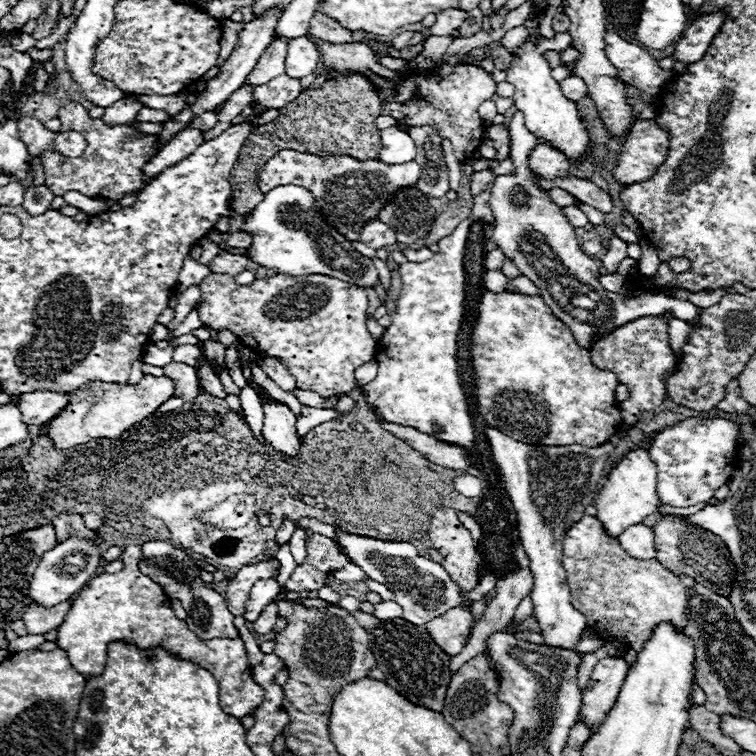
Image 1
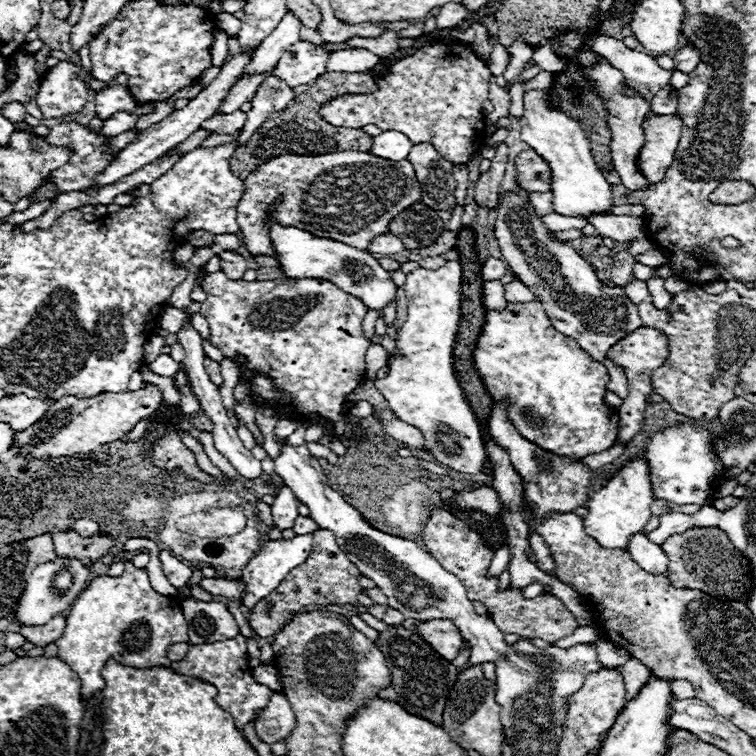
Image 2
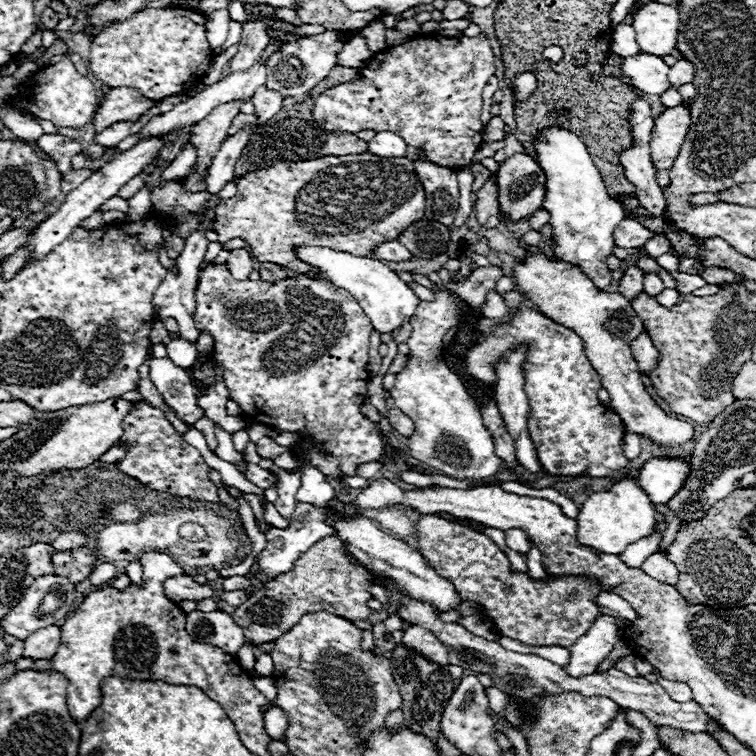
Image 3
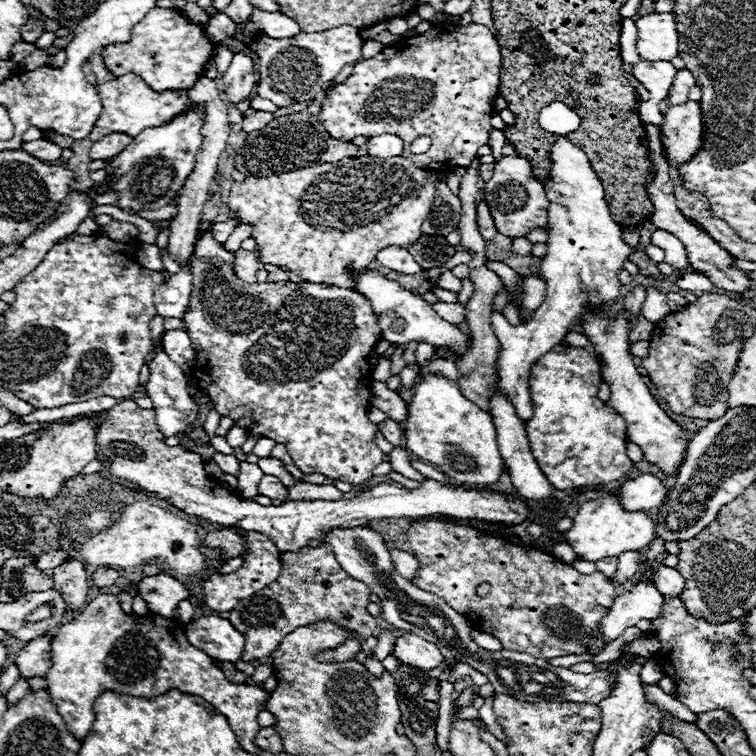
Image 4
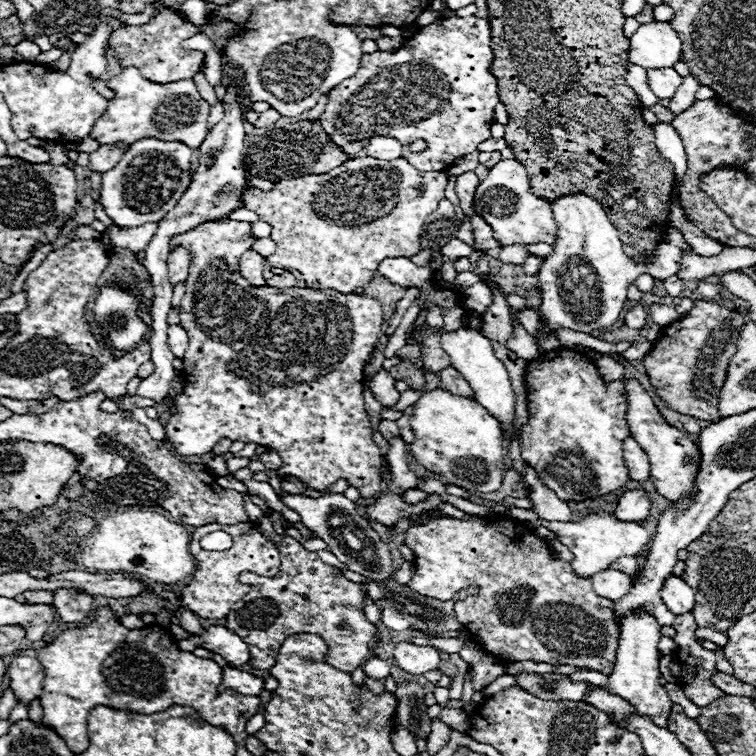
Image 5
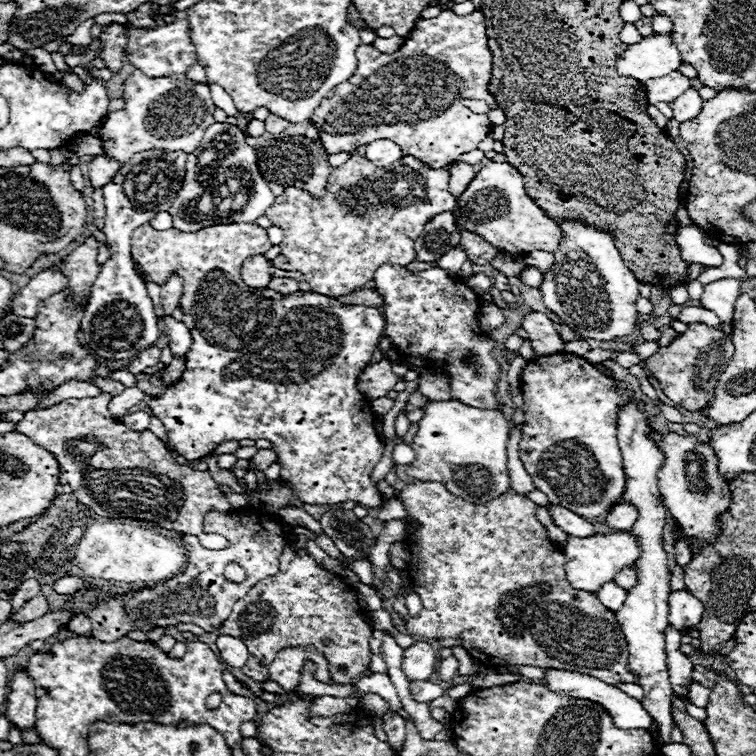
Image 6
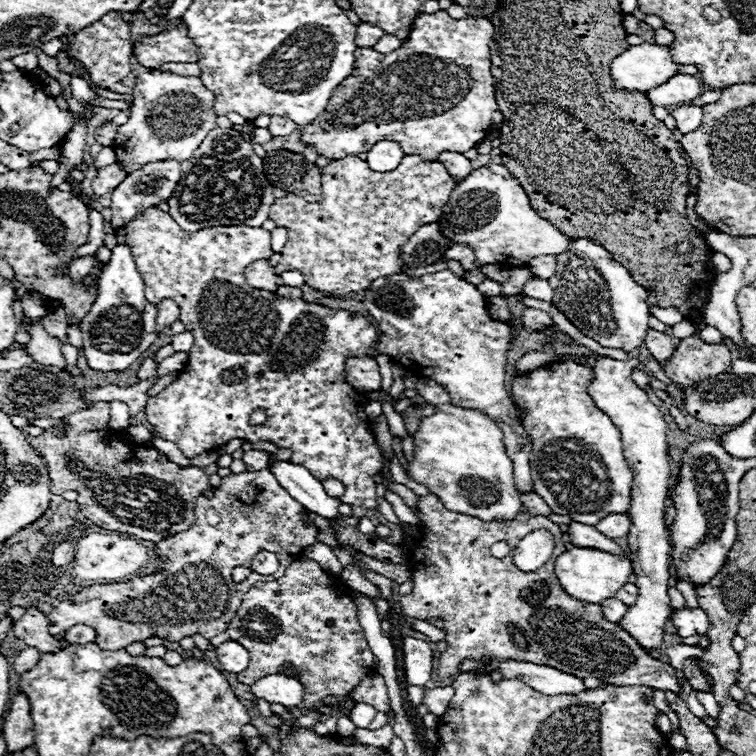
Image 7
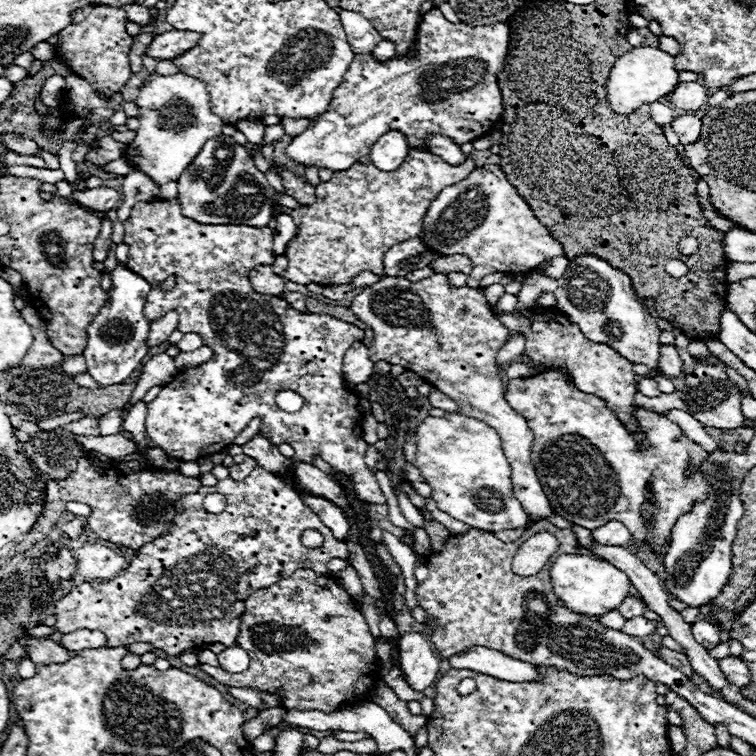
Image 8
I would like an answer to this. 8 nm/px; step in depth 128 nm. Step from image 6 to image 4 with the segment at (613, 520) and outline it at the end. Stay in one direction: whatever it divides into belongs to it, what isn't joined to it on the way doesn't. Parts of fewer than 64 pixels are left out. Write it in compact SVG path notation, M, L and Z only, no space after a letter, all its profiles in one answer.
M644 474L622 484L618 498L626 512L650 512L666 500L666 486L658 476Z

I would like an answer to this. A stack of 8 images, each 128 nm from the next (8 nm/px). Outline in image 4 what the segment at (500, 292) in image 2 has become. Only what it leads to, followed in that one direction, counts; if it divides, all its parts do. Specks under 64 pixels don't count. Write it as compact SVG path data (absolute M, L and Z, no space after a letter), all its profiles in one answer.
M558 140L552 148L552 162L550 180L544 184L550 200L550 228L546 242L548 254L542 258L540 266L540 278L546 282L546 298L536 310L534 318L520 326L510 328L502 314L492 314L492 330L500 342L500 388L514 402L516 414L524 422L532 416L532 400L528 392L532 364L560 344L574 326L580 326L582 316L590 306L610 308L616 304L620 296L618 272L624 270L624 264L636 250L622 240L620 228L604 200L604 188L596 172L592 172L586 154L580 152L572 142Z

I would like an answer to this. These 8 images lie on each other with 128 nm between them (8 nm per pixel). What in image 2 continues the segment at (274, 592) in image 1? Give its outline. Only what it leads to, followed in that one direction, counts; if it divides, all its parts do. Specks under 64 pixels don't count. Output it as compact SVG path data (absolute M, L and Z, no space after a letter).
M296 534L290 540L270 540L270 542L262 544L262 548L252 558L252 562L248 562L248 566L242 570L242 580L246 586L246 594L242 596L242 604L246 608L256 606L256 602L260 602L260 598L266 598L272 590L276 590L276 586L286 578L286 574L294 566L300 566L306 560L310 548L312 548L312 534Z

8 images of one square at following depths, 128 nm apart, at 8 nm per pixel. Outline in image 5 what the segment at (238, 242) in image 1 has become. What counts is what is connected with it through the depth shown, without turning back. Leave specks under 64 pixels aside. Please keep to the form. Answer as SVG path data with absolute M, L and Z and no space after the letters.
M362 156L346 160L328 174L280 180L272 192L256 188L244 194L244 204L272 226L272 240L278 248L268 258L270 266L298 270L310 288L354 294L376 276L384 258L412 258L420 252L422 224L438 208L446 184L448 176L444 172L420 172L406 158L384 162Z

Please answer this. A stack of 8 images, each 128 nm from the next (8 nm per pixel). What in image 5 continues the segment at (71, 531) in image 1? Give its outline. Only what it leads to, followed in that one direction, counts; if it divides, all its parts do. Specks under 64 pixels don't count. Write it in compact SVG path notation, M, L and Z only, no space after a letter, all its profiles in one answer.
M60 588L54 592L54 608L64 622L82 622L92 612L92 598L82 592Z

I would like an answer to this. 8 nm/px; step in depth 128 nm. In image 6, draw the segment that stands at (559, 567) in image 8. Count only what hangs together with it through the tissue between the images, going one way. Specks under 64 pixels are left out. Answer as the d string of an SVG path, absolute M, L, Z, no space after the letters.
M614 532L614 534L596 534L596 538L572 538L568 536L568 544L564 546L564 558L566 558L566 580L576 590L586 592L598 592L606 582L612 582L616 574L626 568L634 566L636 558L640 558L640 550L636 544L636 538L630 536L630 532Z

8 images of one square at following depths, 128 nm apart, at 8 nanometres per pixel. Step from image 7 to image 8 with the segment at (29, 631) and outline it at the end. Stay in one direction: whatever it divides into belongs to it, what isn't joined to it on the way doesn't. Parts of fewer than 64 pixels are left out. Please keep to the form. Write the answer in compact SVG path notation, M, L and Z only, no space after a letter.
M28 638L26 640L26 656L34 664L64 664L72 652L64 650L60 644L52 642L50 638Z

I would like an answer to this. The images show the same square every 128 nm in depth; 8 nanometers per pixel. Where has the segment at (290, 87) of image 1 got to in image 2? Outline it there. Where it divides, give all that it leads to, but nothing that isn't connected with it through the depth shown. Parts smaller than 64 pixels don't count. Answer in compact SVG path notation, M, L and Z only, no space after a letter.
M274 76L266 78L258 86L256 96L252 98L252 110L248 112L248 118L240 136L234 138L236 148L244 146L252 138L252 134L262 126L262 122L268 120L274 112L284 110L292 98L294 98L294 90L290 86L284 86L284 82L280 82Z

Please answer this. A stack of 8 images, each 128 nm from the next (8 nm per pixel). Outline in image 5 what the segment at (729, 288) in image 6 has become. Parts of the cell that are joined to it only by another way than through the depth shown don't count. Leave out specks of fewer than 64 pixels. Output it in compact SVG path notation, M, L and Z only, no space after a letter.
M698 282L698 292L702 294L704 300L716 300L722 292L722 286L720 284L712 284L712 282Z

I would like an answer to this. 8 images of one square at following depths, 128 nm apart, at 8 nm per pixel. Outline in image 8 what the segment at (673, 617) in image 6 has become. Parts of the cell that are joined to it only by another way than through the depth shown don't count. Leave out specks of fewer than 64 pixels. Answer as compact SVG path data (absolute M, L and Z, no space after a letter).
M696 622L692 624L692 634L696 638L696 642L700 642L706 650L708 648L716 648L722 640L720 640L720 630L708 622Z

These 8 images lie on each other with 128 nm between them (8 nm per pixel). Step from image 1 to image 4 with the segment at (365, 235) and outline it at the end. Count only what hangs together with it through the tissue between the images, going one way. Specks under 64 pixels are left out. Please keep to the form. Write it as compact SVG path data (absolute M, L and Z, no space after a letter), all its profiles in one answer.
M388 246L384 250L380 250L378 254L378 264L384 268L390 268L394 272L400 274L416 274L422 272L422 268L416 264L416 260L412 258L412 254L400 246Z

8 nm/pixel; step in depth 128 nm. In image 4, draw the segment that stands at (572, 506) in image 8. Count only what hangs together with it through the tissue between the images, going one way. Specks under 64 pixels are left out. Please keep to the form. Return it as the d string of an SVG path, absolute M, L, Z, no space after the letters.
M566 344L554 346L530 370L530 398L534 414L532 424L526 424L526 434L540 470L546 474L546 478L552 482L556 490L608 484L622 478L634 466L626 456L626 422L614 408L610 408L606 402L598 398L598 386L598 362L586 350L572 348Z

